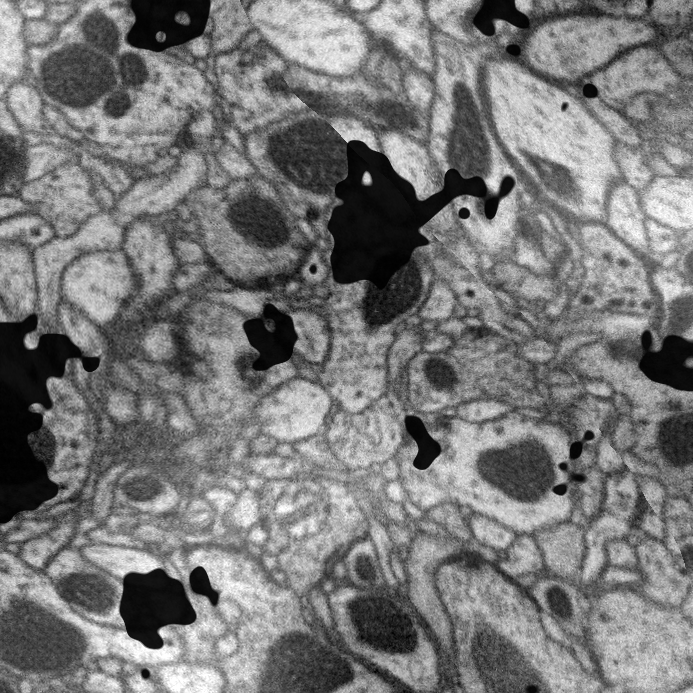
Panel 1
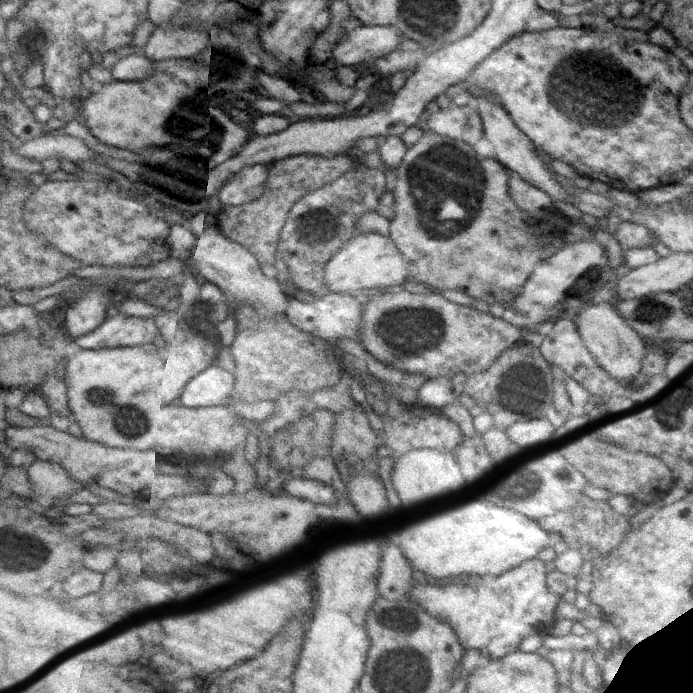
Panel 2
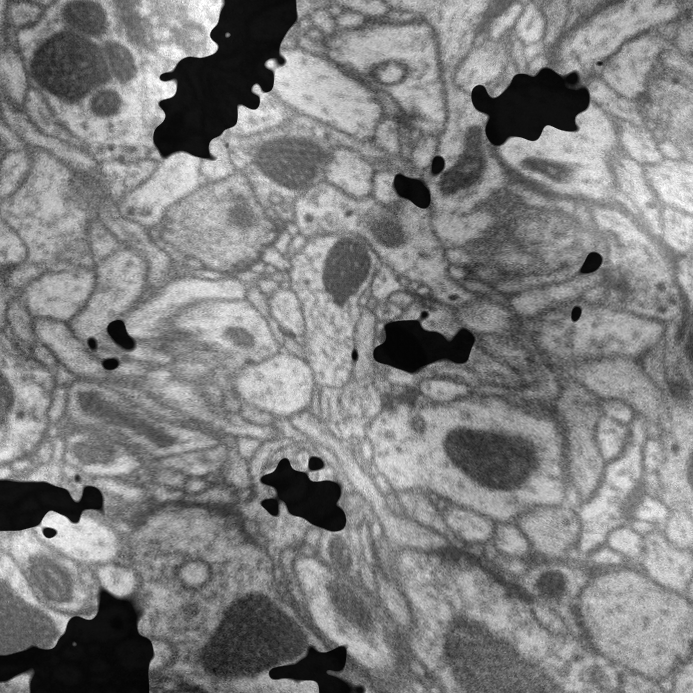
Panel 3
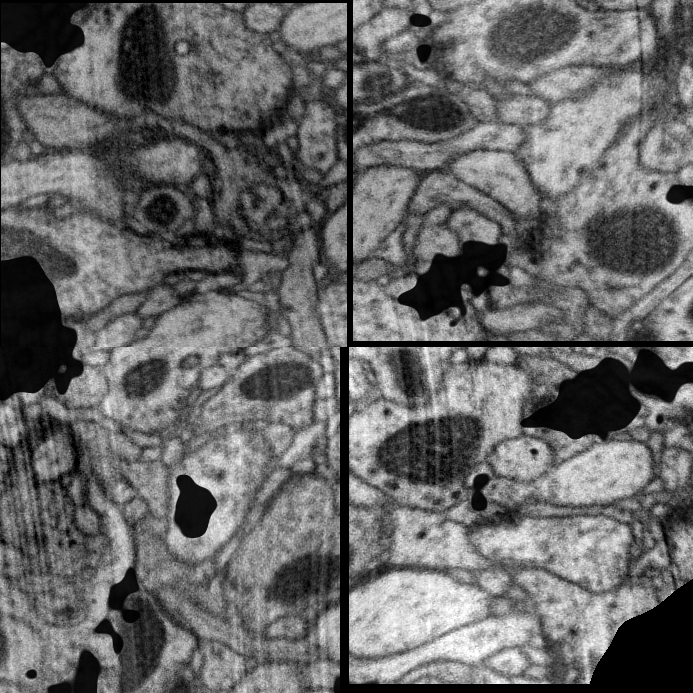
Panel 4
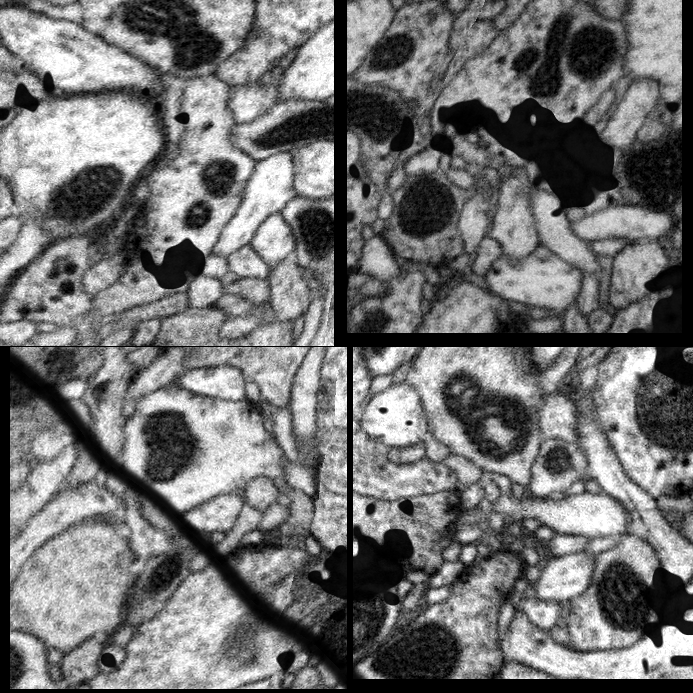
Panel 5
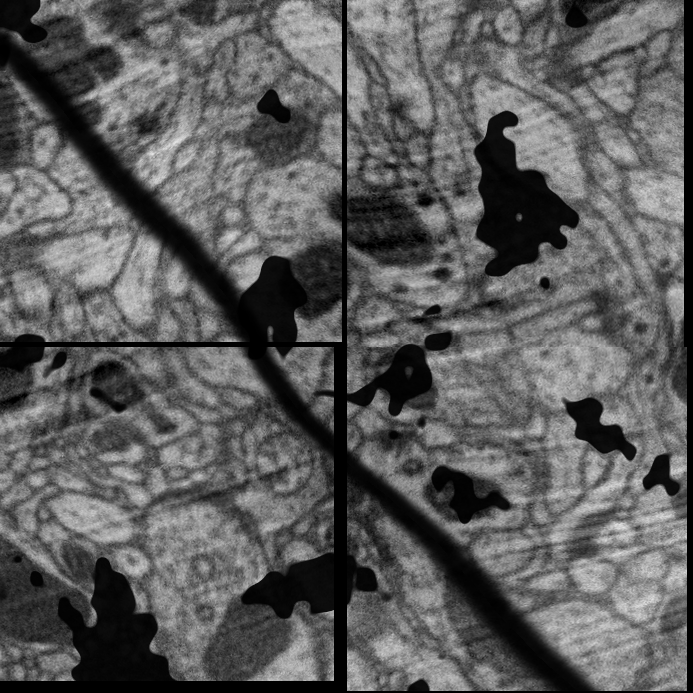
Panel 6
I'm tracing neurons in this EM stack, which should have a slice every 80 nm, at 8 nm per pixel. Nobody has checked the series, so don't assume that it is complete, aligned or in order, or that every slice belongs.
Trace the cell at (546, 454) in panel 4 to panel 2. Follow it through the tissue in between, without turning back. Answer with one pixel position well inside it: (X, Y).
(429, 485)

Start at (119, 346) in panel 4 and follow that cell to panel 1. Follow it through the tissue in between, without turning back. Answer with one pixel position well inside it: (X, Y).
(485, 531)

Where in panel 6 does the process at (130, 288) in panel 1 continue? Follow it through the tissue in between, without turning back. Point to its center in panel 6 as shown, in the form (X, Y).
(95, 260)

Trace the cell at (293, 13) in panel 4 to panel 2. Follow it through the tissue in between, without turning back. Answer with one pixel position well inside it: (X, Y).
(369, 43)

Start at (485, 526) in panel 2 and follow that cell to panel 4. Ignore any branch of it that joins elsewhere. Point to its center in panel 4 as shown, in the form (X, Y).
(617, 469)

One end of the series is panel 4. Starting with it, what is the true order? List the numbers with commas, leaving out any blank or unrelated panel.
4, 6, 3, 1, 5, 2

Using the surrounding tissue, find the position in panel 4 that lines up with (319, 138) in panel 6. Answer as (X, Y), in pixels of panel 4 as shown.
(521, 439)

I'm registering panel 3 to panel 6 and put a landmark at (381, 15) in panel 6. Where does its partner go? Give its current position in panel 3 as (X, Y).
(389, 48)

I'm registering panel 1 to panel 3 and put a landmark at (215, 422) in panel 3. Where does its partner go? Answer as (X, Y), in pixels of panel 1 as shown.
(226, 458)

